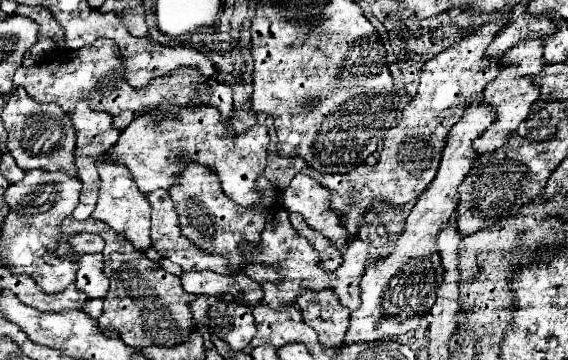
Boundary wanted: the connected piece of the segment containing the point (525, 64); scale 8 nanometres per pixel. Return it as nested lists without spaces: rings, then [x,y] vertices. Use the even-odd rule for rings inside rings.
[[[526,39],[526,41],[520,41],[514,49],[506,51],[500,63],[502,67],[516,65],[518,73],[522,75],[538,75],[544,67],[542,51],[544,51],[544,39]]]

